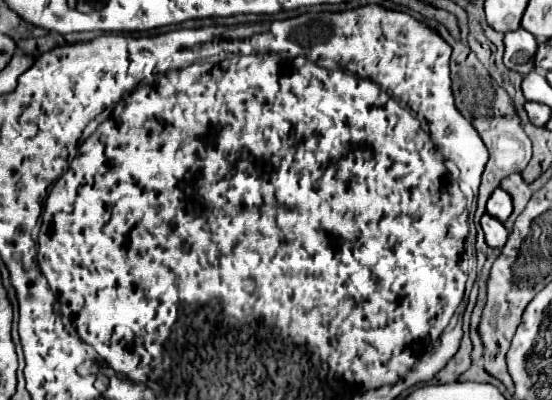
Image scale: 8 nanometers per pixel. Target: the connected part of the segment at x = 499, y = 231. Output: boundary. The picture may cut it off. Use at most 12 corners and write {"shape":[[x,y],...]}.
{"shape":[[489,214],[481,218],[485,240],[501,250],[507,242],[507,230]]}

